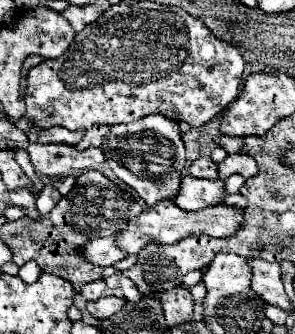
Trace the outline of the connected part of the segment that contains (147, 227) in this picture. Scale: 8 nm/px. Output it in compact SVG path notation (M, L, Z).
M168 200L168 202L158 202L156 206L144 210L136 218L130 218L126 228L118 232L116 246L120 246L128 254L138 254L150 242L176 244L186 236L202 236L202 234L212 238L228 238L236 234L236 230L240 230L242 226L244 226L244 210L240 206L220 204L220 206L212 206L212 208L204 208L196 212L186 212Z

